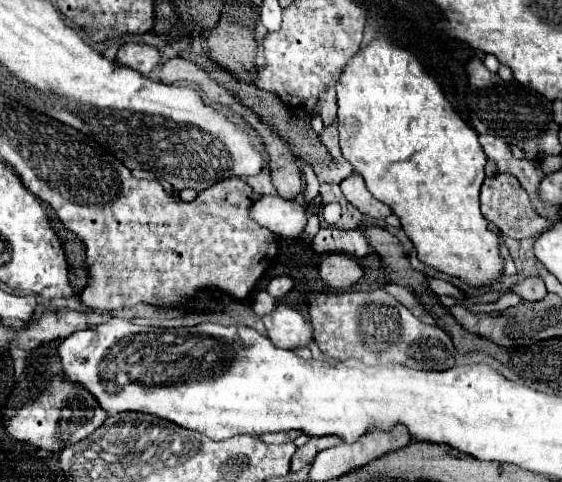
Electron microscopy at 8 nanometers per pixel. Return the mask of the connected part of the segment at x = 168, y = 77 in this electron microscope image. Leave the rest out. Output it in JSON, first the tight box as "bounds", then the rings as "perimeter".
{"bounds":[151,57,229,107],"perimeter":[[[173,57],[169,59],[165,65],[161,65],[157,71],[151,73],[151,77],[159,83],[189,83],[193,85],[195,89],[199,89],[207,101],[211,105],[221,105],[221,107],[229,107],[227,103],[219,101],[219,91],[221,91],[221,85],[217,85],[215,81],[209,79],[209,75],[197,67],[195,63],[187,63],[185,59],[179,59],[179,57]]]}

